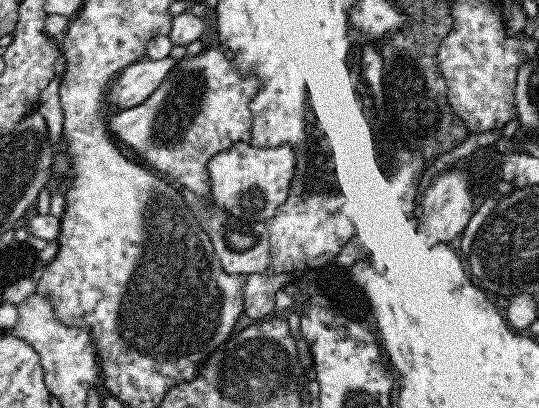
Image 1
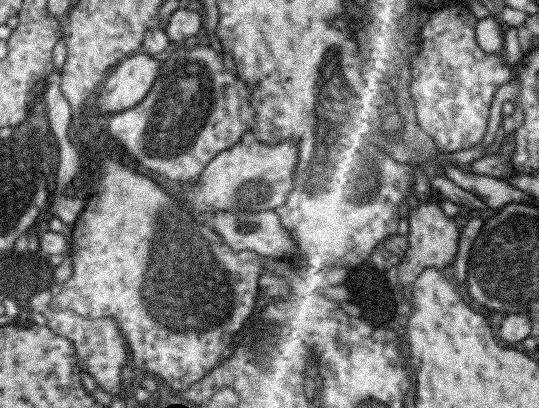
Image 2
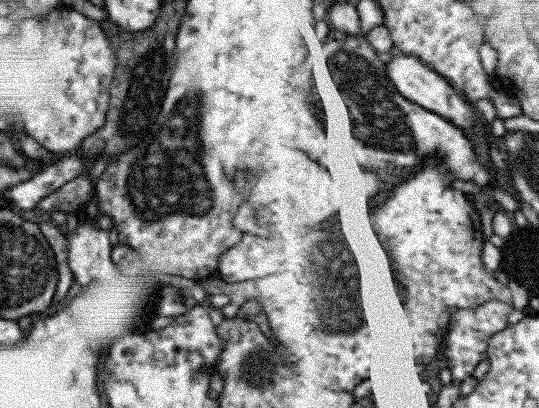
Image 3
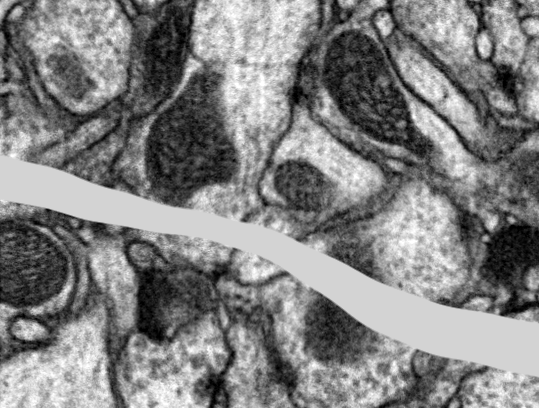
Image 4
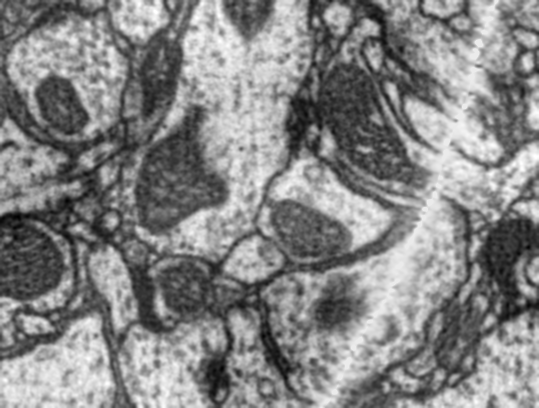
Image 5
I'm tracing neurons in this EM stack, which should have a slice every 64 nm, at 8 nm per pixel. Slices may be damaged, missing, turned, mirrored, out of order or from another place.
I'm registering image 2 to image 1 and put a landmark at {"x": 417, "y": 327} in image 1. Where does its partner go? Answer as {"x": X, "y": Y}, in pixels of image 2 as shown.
{"x": 442, "y": 331}

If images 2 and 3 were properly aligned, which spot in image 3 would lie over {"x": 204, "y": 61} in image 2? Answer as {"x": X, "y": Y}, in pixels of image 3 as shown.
{"x": 329, "y": 56}

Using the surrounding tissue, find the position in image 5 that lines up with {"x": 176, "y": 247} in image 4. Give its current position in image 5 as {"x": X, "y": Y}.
{"x": 170, "y": 245}

